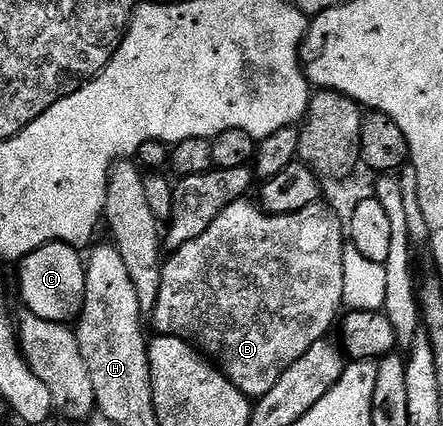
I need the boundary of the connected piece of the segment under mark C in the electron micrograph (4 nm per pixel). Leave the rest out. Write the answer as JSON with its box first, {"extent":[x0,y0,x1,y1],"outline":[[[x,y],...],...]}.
{"extent":[19,243,86,325],"outline":[[[47,243],[19,260],[20,295],[27,314],[65,325],[79,320],[86,297],[86,259],[68,243]]]}

